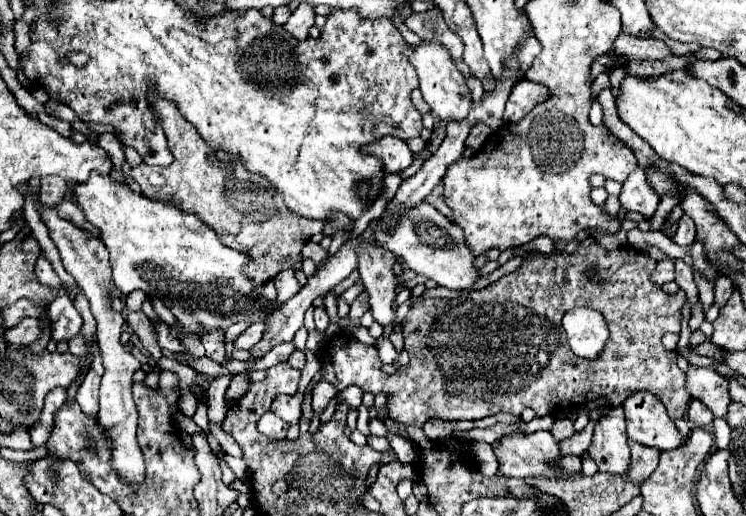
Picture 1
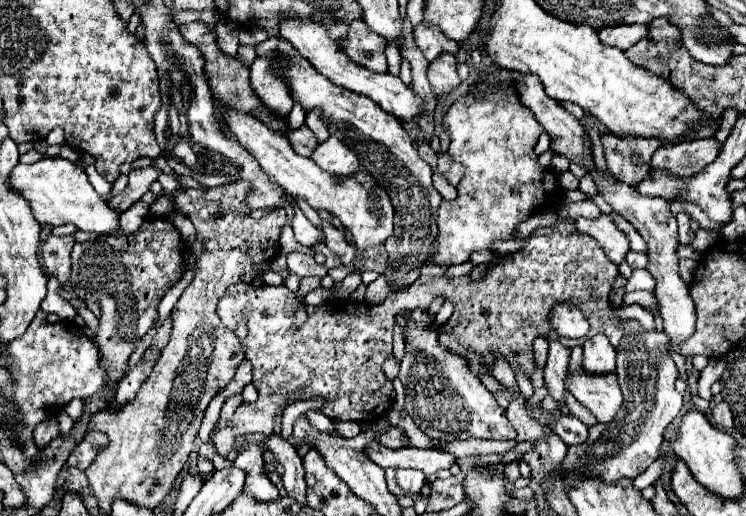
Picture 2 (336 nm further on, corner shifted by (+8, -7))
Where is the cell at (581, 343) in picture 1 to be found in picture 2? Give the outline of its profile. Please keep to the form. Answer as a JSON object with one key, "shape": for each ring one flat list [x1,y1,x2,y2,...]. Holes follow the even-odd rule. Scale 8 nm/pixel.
{"shape":[[596,334,584,342,582,368,588,374,608,374,616,370,616,350,608,338]]}

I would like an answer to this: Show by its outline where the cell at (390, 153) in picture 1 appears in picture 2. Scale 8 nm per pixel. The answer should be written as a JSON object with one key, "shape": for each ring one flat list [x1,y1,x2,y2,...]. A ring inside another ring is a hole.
{"shape":[[330,136,326,142,318,144,318,148,312,154,312,160,326,172,338,176,352,176,360,166,356,154,336,136]]}

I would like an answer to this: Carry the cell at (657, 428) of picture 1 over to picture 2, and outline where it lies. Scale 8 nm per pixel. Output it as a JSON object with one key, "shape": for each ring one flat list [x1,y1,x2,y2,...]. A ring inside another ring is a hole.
{"shape":[[584,370,566,376,566,386,574,398,586,406,598,422,610,422,622,406,622,392,616,372,604,376,584,376]]}

